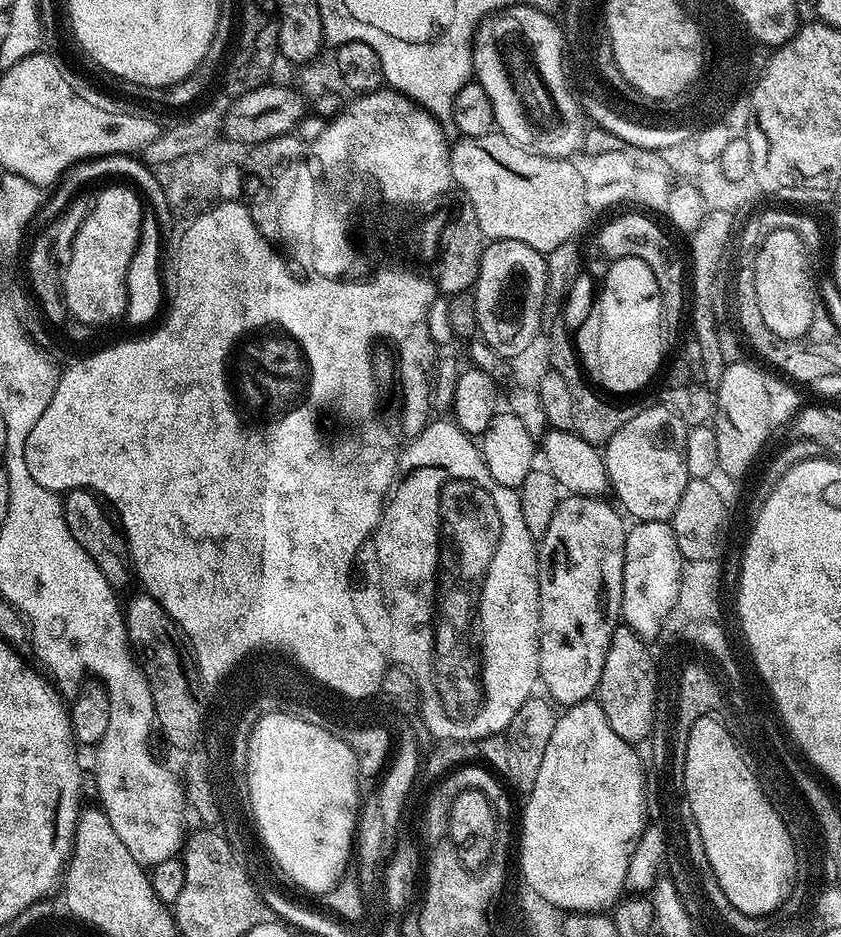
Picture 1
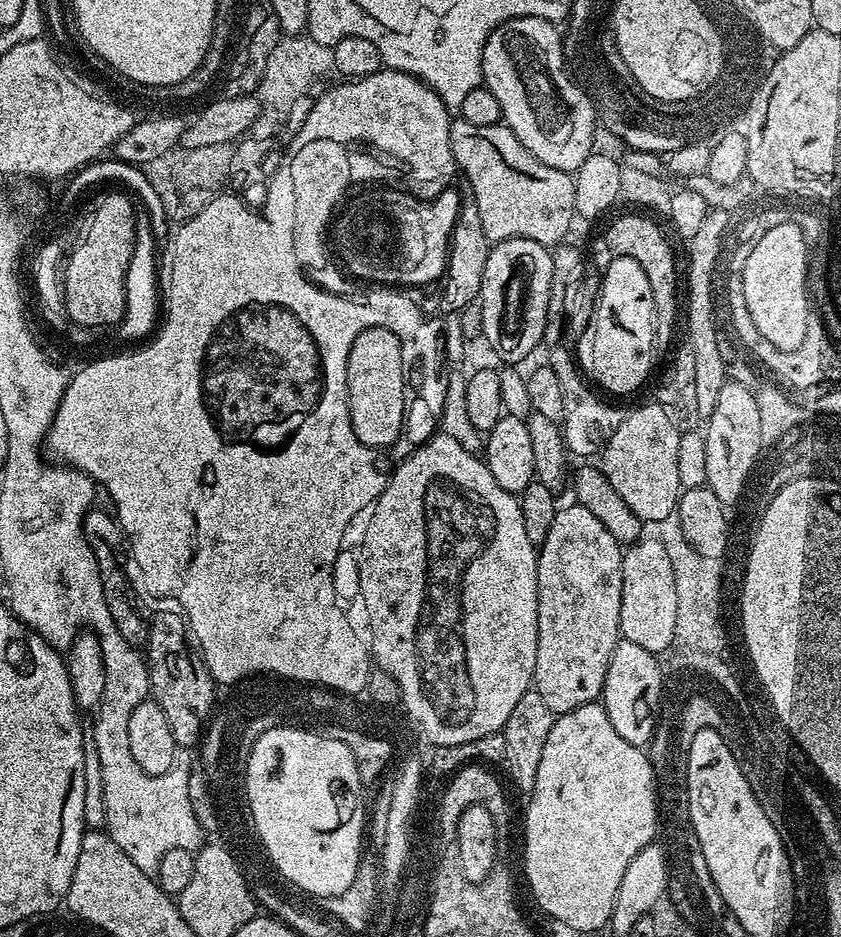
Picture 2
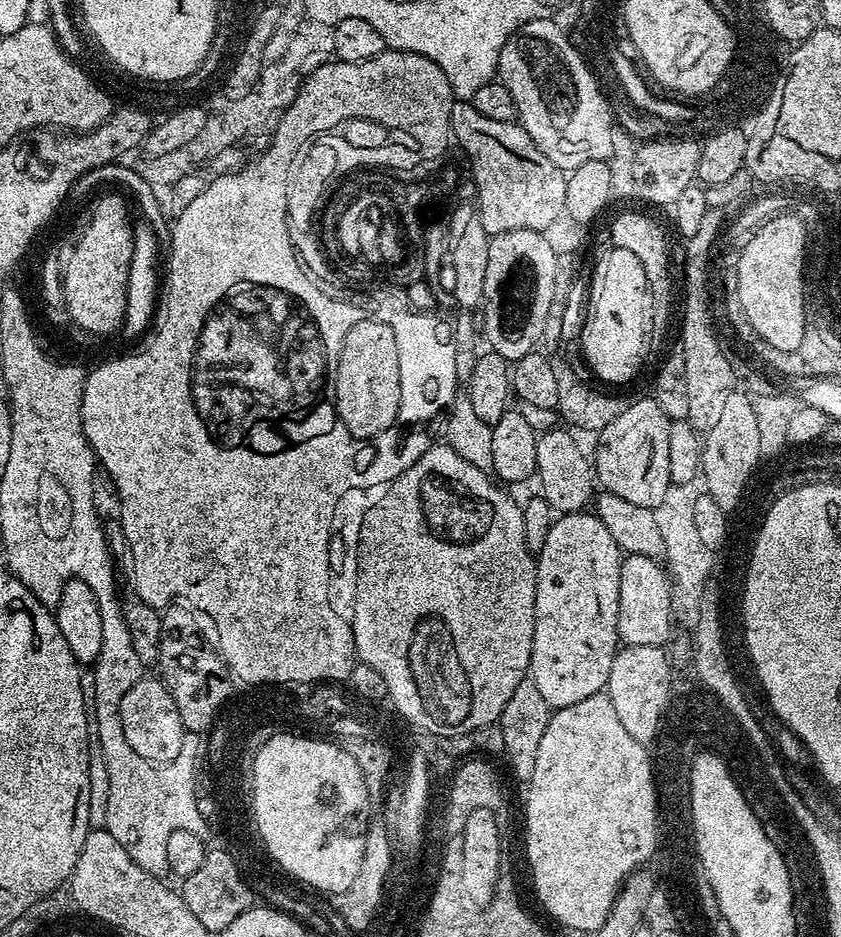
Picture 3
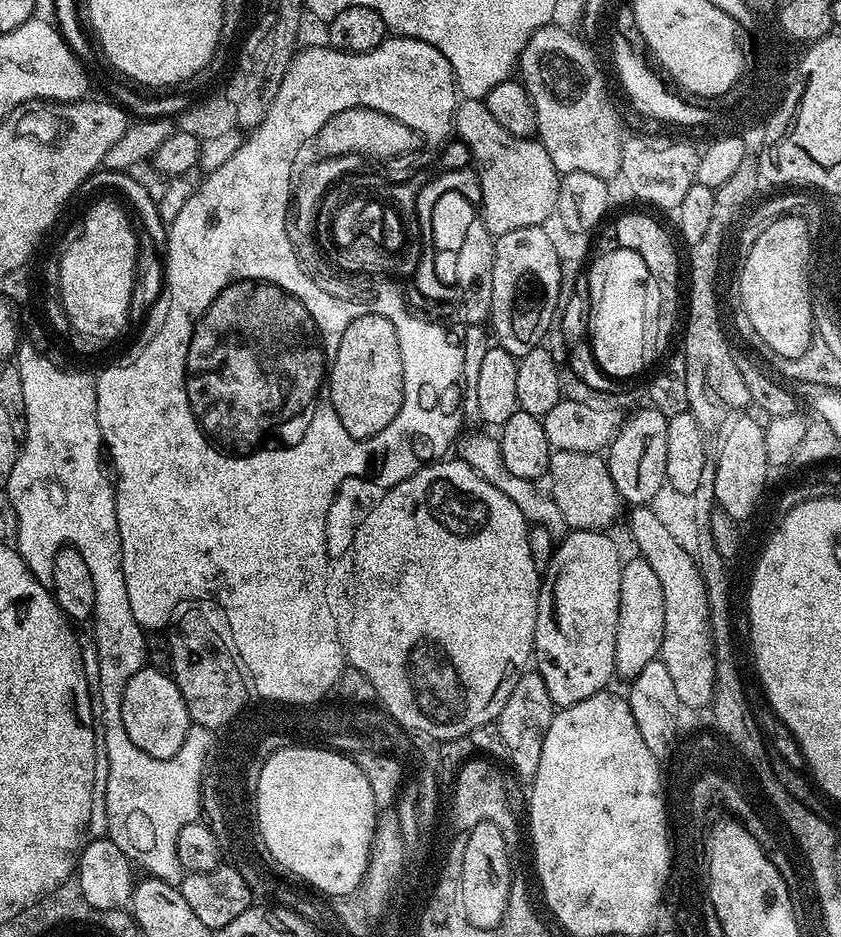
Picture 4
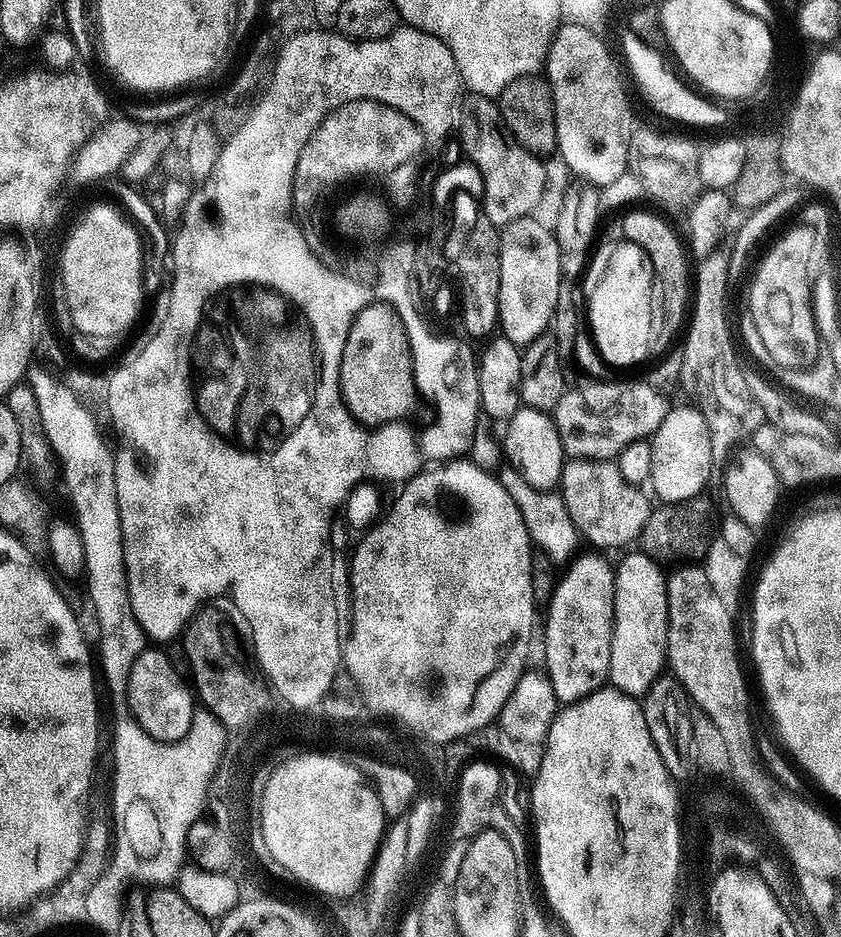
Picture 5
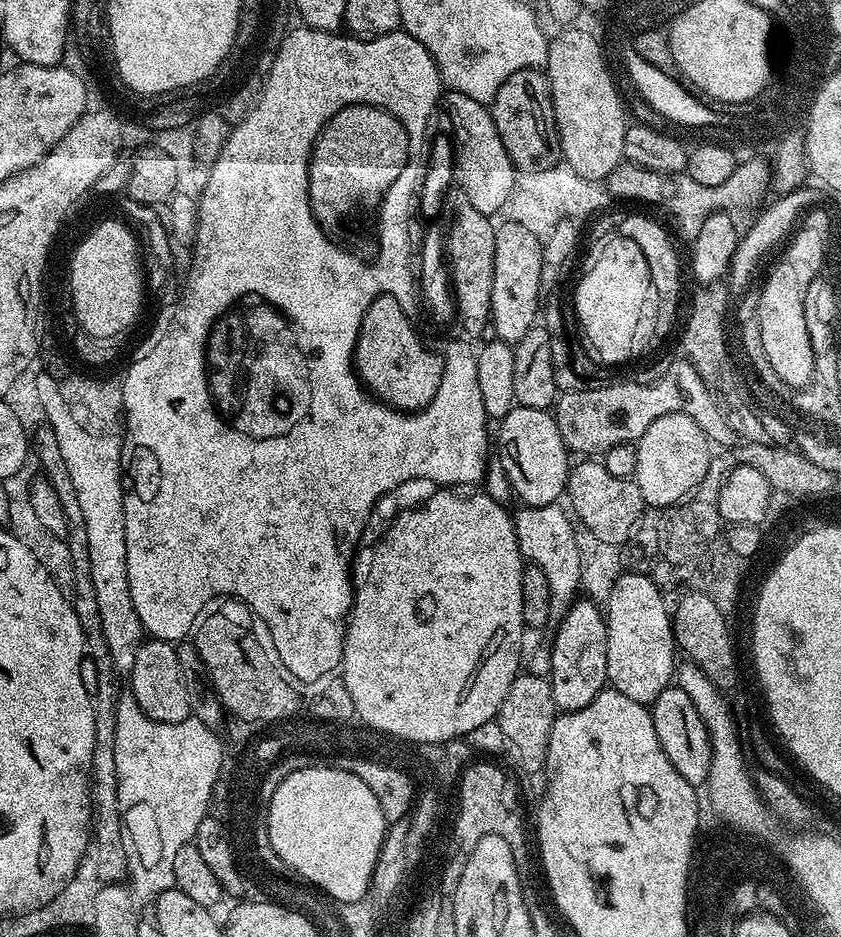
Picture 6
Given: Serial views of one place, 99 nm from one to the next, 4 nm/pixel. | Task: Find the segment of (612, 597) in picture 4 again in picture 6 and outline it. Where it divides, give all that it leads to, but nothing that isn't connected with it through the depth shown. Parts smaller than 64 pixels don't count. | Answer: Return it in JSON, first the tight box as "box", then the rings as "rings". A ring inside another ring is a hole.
{"box":[550,603,608,712],"rings":[[[577,603],[563,617],[564,625],[556,636],[556,645],[550,648],[552,693],[560,712],[573,712],[582,710],[582,706],[590,706],[590,702],[594,702],[596,695],[604,691],[608,684],[606,670],[608,622],[599,603],[587,603]]]}

